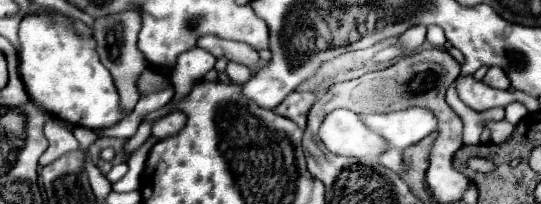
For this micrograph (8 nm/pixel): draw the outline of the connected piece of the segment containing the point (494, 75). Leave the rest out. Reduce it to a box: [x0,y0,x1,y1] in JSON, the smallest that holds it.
[482,68,510,90]

